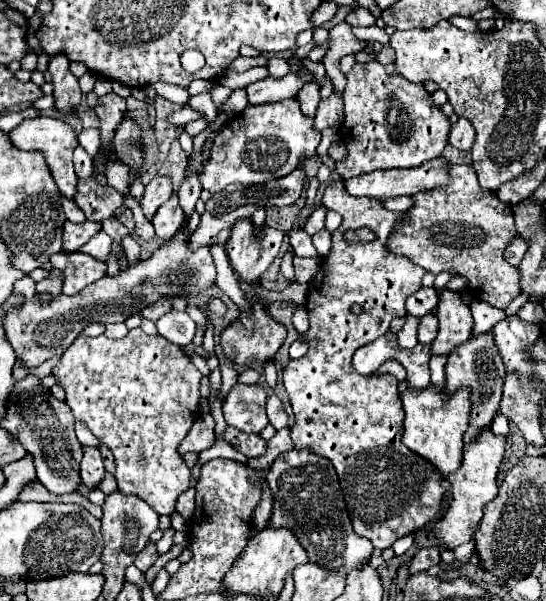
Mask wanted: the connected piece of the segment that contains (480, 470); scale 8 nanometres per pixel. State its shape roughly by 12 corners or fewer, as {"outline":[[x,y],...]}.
{"outline":[[492,430],[448,478],[452,502],[432,526],[448,550],[472,538],[498,494],[506,438]]}

